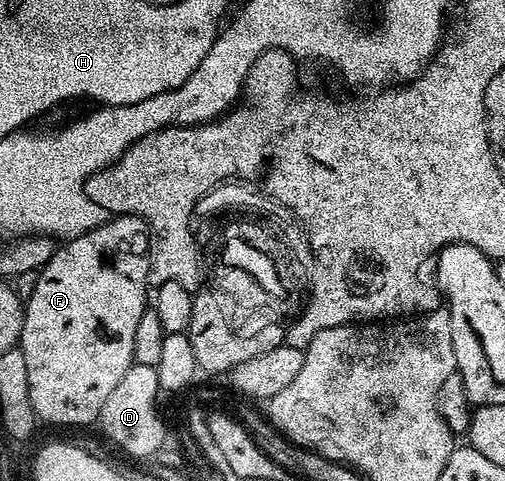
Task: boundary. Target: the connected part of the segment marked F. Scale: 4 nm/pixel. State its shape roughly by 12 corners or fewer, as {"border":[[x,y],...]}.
{"border":[[115,215],[38,270],[17,347],[40,422],[133,364],[153,242]]}

